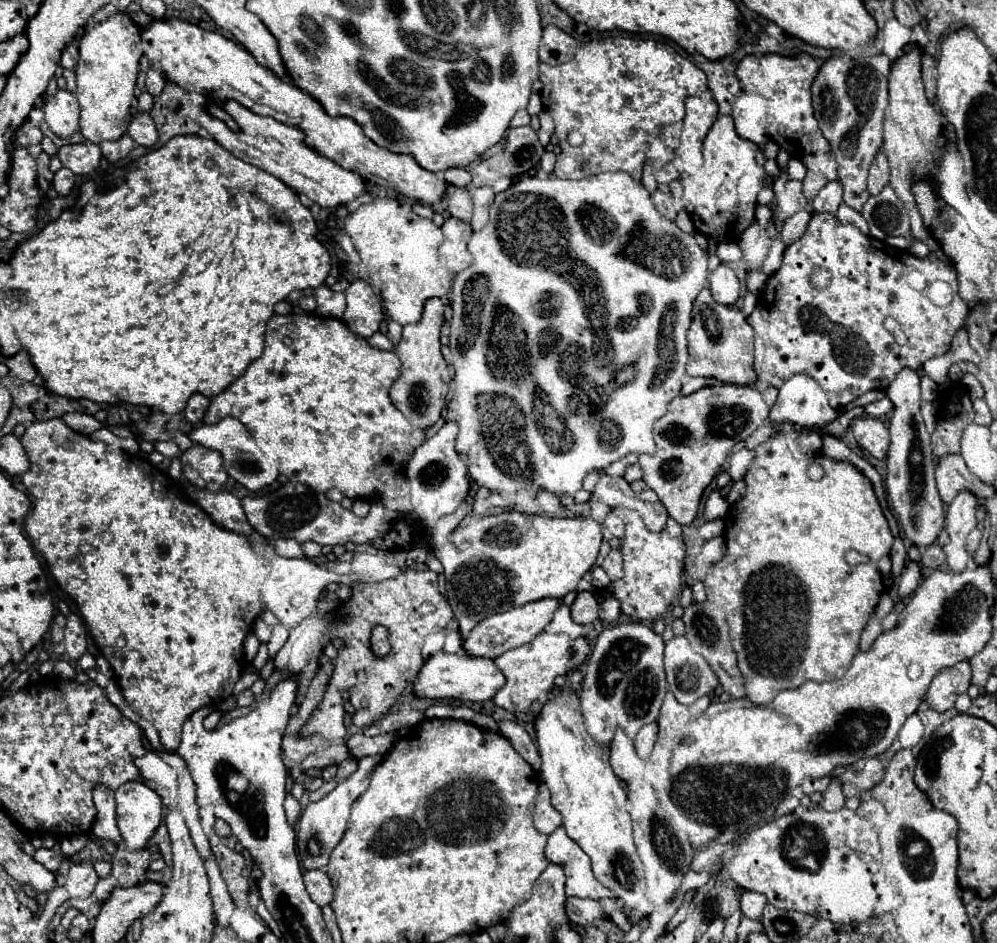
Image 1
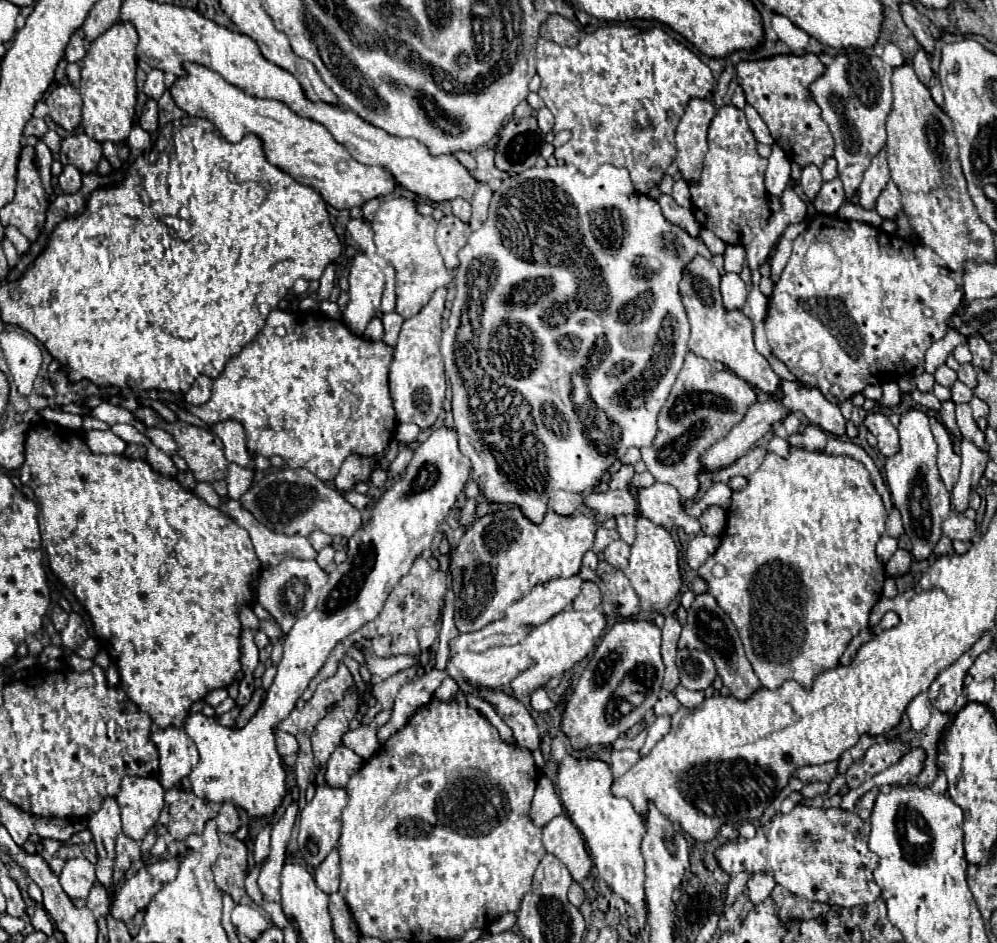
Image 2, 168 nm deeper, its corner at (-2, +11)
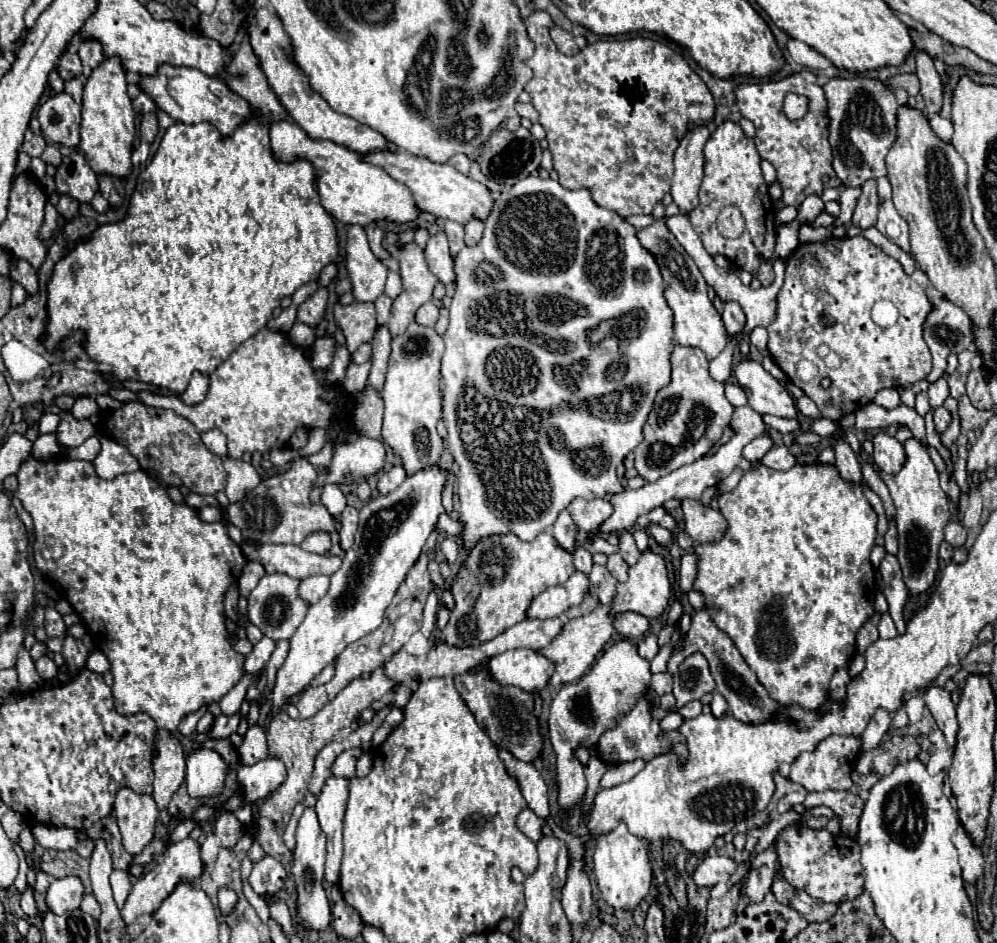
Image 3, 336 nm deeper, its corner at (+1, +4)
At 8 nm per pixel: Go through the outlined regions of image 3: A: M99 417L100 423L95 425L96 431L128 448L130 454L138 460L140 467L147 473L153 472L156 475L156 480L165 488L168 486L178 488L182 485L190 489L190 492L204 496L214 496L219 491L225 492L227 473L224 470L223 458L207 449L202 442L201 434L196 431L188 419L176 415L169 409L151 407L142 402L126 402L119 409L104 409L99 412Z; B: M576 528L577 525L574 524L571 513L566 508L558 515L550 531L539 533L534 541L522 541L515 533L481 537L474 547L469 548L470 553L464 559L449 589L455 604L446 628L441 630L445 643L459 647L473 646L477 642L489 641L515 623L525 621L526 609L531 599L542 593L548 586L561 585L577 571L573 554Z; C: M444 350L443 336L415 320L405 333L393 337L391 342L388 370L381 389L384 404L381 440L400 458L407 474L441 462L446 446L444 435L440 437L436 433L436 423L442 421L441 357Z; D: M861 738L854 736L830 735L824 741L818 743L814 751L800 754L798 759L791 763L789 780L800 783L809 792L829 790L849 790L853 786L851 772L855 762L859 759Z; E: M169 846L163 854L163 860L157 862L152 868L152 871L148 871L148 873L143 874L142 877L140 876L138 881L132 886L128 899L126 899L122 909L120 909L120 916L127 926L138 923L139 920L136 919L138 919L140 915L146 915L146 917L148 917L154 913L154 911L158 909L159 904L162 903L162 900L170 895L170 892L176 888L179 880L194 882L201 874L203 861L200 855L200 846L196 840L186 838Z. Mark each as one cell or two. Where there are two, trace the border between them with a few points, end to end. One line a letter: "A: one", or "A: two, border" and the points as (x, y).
A: one
B: two, border (550, 531), (562, 546), (572, 552)
C: one
D: one
E: one

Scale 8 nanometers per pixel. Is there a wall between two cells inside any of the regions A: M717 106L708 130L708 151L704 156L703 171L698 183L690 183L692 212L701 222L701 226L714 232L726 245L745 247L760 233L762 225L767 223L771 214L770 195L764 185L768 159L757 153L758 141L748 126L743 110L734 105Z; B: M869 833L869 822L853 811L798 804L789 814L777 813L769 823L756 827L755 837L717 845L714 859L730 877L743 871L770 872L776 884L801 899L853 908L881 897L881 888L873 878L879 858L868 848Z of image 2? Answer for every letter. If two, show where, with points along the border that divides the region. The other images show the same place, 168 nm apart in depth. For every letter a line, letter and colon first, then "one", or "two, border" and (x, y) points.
A: one
B: one

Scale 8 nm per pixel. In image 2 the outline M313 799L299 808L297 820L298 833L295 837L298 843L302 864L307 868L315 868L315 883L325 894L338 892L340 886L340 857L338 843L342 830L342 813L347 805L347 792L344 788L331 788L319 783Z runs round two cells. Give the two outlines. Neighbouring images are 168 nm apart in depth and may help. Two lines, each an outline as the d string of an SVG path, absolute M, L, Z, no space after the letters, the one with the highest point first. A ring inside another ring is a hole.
M319 783L313 799L302 808L299 808L297 820L299 821L298 833L295 837L298 843L299 855L302 864L307 868L316 868L325 861L333 848L338 847L342 830L342 813L347 805L347 792L344 788L331 788Z
M338 847L333 848L324 862L317 865L314 875L315 883L325 894L338 892L340 886L340 857Z

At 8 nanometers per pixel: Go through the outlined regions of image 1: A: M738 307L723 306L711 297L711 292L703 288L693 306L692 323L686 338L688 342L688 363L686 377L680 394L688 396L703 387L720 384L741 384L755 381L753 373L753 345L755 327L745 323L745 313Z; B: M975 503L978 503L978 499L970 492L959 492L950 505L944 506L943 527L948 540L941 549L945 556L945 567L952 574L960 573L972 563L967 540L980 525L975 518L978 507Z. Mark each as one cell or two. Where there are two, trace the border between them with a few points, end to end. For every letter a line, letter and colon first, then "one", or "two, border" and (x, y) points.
A: two, border (686, 376), (710, 376), (718, 382)
B: one

